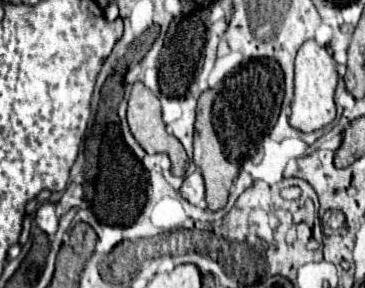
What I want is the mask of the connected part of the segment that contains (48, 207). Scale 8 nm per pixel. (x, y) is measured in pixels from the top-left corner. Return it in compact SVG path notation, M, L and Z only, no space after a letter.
M44 202L36 210L36 224L48 236L54 236L54 232L58 230L58 216L56 216L56 204L54 202Z

